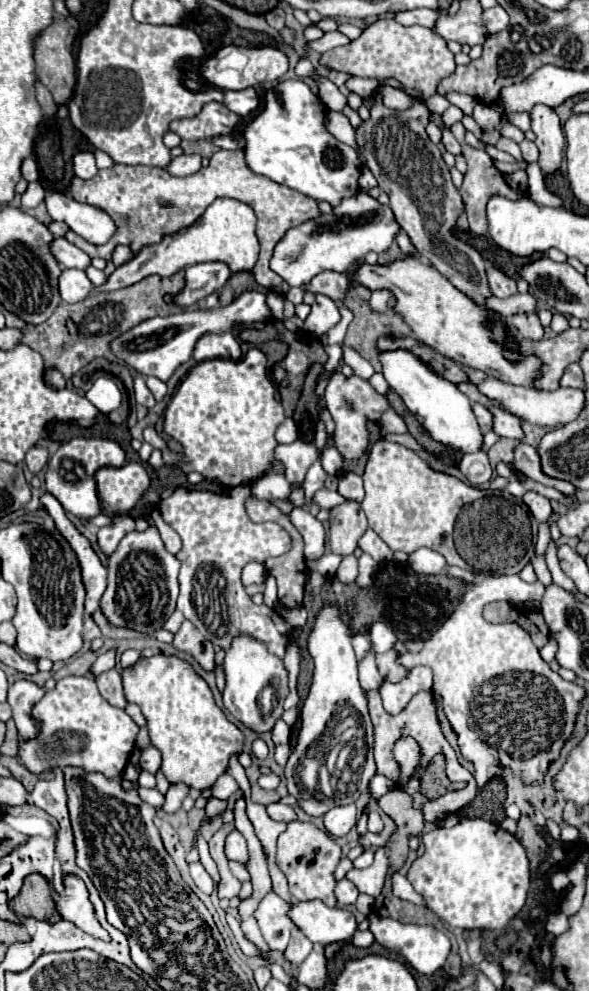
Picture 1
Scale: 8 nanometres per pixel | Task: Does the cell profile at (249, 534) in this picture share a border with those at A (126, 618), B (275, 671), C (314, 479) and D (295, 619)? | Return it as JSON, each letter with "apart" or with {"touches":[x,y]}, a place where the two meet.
{"A":{"touches":[177,580]},"B":{"touches":[255,640]},"C":"apart","D":{"touches":[287,623]}}

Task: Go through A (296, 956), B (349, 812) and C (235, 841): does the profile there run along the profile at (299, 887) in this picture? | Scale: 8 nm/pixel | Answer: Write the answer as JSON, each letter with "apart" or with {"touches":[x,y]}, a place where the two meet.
{"A":"apart","B":{"touches":[331,835]},"C":"apart"}

